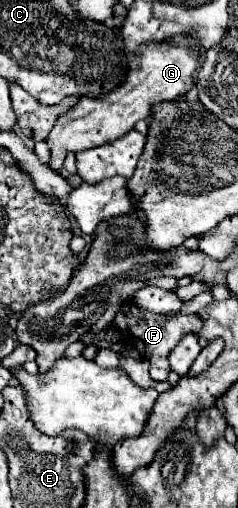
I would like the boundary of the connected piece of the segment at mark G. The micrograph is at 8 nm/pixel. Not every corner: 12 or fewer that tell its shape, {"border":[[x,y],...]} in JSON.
{"border":[[195,37],[145,43],[103,97],[81,97],[47,137],[49,167],[109,143],[183,97]]}

